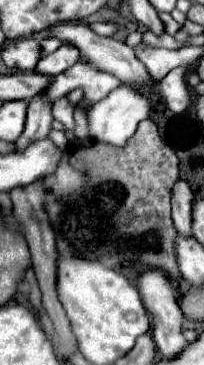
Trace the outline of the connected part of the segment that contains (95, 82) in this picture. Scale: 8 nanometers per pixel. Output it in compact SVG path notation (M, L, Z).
M78 61L70 69L62 71L58 75L58 79L54 79L54 83L48 87L46 93L52 101L56 101L58 97L68 95L72 89L82 87L84 89L84 99L96 103L96 101L104 99L110 91L120 87L120 83L122 81L116 81L116 77L112 77L110 73L98 71L98 69L88 67L86 63Z

